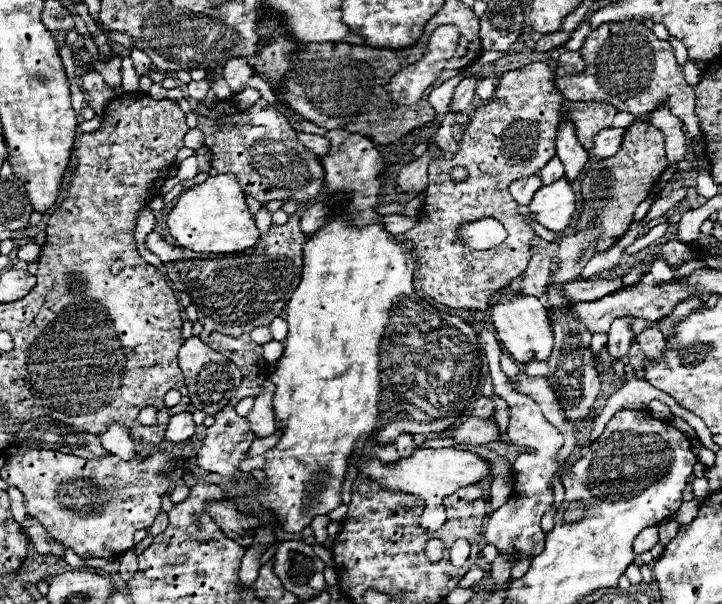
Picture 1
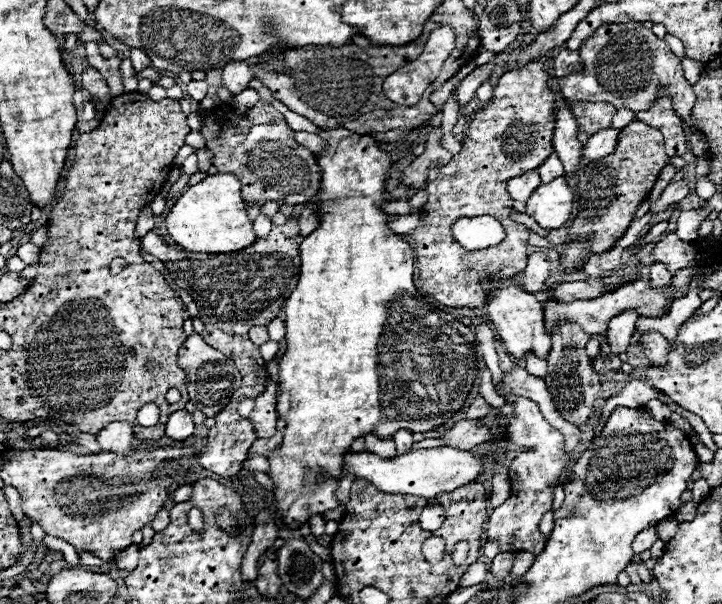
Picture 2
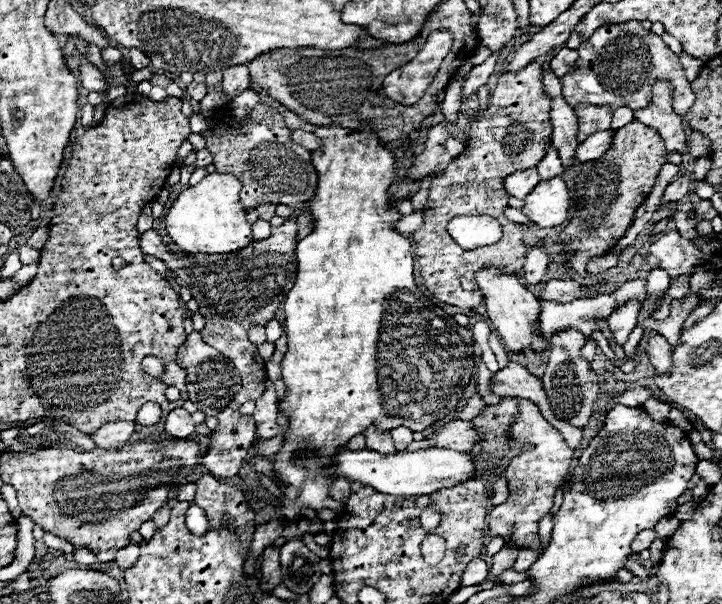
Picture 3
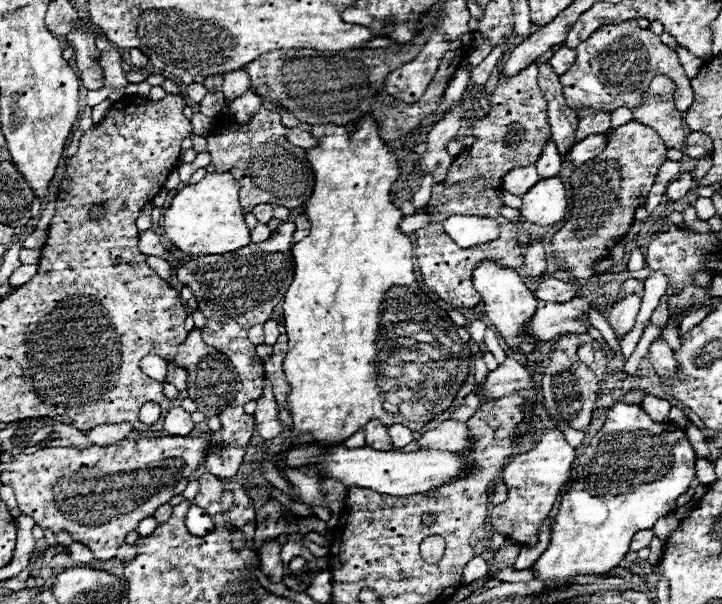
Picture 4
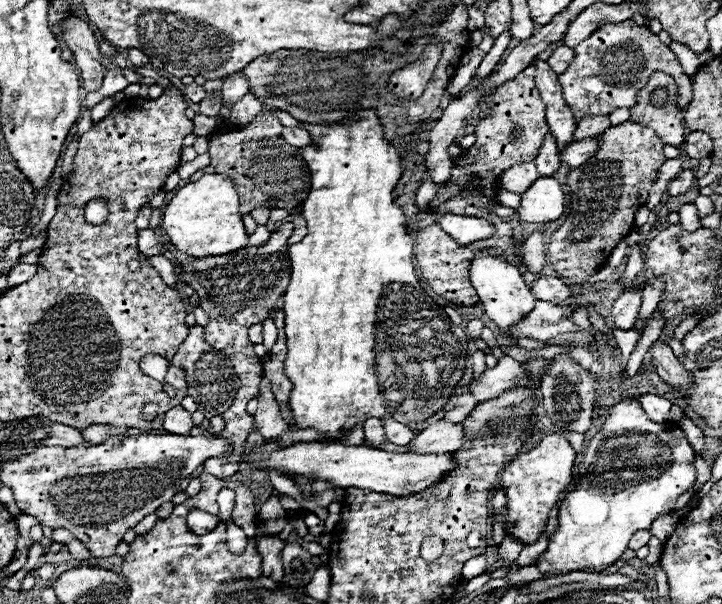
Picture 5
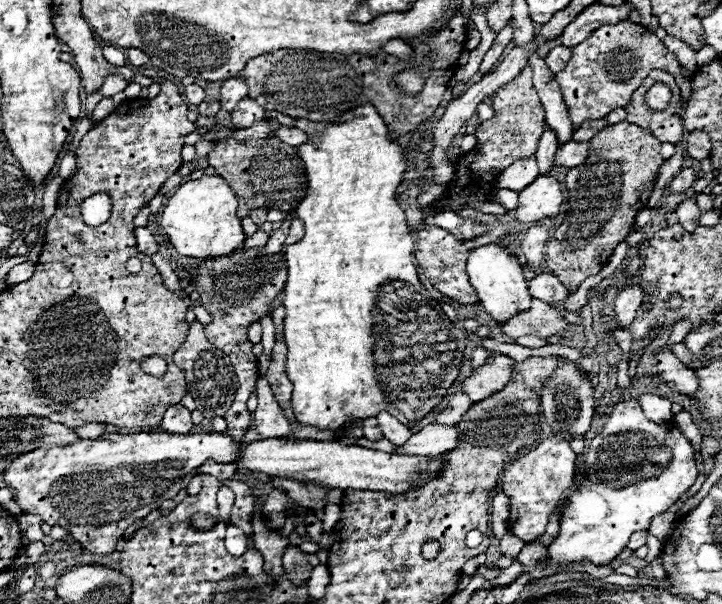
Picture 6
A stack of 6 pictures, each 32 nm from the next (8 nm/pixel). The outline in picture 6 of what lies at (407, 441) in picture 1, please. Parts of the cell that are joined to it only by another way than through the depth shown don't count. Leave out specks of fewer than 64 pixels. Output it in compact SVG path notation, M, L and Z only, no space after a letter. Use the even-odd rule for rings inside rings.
M382 412L382 416L378 418L378 422L380 422L380 428L382 428L382 432L384 432L384 438L388 438L392 444L396 444L396 446L400 446L400 444L404 444L410 436L412 436L412 432L410 432L410 428L408 426L404 426L402 422L398 422L394 416L390 416L388 412Z

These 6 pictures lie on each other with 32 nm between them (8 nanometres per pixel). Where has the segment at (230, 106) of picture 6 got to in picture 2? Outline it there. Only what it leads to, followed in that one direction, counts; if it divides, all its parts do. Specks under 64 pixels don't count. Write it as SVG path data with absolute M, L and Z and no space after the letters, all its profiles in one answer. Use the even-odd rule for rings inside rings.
M238 60L238 62L228 62L222 70L222 80L226 84L226 88L230 90L232 96L240 94L244 88L248 88L248 82L252 80L252 70L248 66L246 60Z

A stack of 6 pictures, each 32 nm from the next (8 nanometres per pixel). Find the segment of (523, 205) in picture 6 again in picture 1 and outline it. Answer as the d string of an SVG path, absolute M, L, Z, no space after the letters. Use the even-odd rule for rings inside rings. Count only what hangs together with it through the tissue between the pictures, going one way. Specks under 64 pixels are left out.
M556 180L556 184L542 186L530 202L530 212L538 216L538 222L554 232L564 232L576 212L576 194L568 180Z

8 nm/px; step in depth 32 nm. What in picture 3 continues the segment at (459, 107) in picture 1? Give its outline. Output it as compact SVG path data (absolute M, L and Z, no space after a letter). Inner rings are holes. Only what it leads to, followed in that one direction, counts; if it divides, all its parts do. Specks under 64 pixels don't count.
M494 52L484 64L474 66L474 68L468 72L468 76L466 76L466 80L464 80L464 86L462 86L462 94L460 94L460 100L462 100L462 102L466 102L480 86L484 86L484 84L488 82L490 74L494 72L494 64L496 64L498 54L500 54L500 52Z

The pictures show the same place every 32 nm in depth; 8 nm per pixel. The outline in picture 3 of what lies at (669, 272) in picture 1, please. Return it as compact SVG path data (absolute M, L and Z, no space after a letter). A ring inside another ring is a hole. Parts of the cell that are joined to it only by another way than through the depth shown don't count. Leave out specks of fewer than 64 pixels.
M652 268L648 274L648 294L662 294L670 288L670 276L662 268Z

